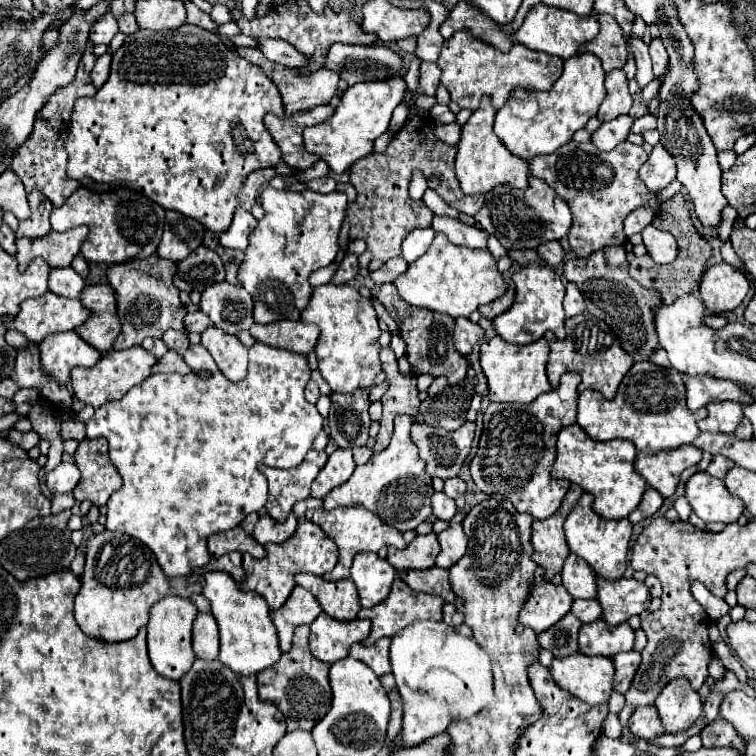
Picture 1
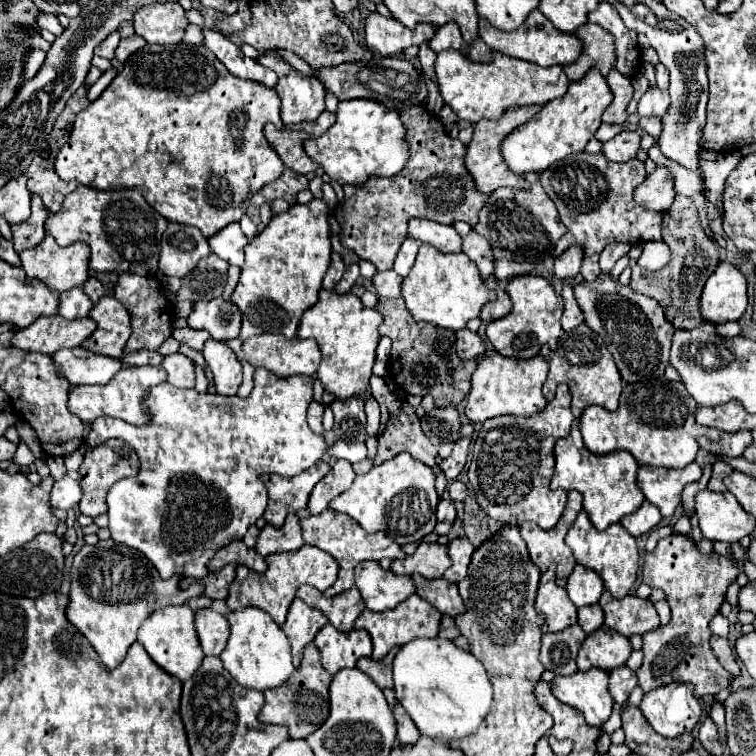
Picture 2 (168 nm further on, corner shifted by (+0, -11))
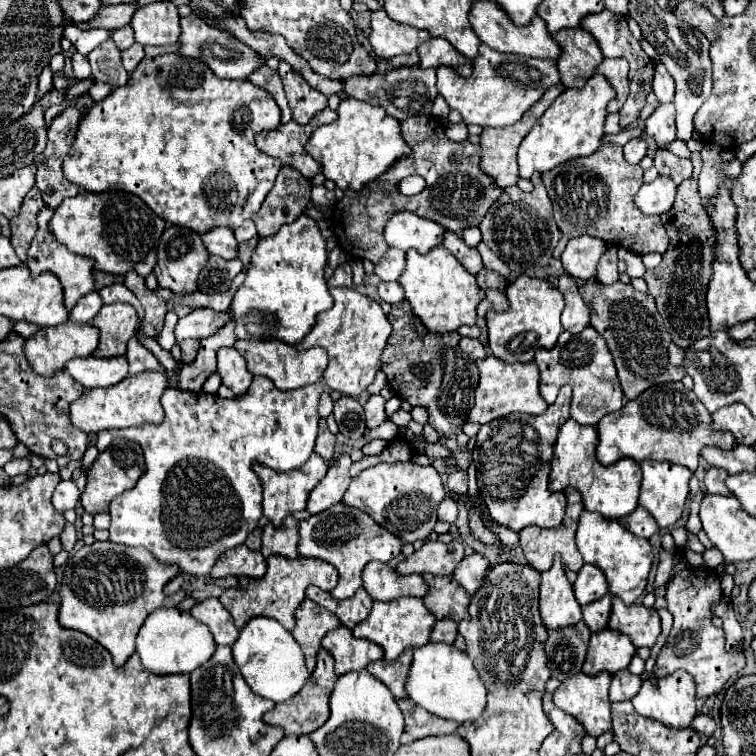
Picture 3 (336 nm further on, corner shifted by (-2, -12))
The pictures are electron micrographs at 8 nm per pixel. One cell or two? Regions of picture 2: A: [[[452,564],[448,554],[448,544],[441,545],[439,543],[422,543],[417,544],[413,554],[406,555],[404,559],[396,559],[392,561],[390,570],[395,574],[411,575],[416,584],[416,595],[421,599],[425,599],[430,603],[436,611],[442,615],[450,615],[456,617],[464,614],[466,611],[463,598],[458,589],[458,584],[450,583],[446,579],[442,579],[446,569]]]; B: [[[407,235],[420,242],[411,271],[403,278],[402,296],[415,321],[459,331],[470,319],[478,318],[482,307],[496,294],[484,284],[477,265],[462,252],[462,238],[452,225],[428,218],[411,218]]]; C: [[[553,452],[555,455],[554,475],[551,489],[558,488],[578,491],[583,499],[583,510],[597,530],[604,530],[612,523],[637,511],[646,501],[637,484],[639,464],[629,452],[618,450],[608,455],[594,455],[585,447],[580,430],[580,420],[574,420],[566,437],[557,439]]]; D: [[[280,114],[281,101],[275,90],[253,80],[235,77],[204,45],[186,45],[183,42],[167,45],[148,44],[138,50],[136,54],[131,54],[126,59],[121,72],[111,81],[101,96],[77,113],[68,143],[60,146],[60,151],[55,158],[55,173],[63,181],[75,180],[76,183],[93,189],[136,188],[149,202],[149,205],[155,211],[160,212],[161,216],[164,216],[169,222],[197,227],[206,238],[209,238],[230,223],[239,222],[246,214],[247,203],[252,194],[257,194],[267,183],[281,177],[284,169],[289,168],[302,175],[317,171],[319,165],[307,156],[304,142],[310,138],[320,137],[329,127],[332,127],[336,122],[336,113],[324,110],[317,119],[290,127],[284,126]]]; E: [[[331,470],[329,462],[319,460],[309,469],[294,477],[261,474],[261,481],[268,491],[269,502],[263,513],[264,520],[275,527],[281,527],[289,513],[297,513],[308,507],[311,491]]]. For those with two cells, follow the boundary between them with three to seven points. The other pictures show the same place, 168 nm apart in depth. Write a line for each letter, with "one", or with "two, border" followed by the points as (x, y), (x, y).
A: two, border (411, 575), (417, 573), (426, 578), (441, 578)
B: two, border (421, 244), (429, 243), (443, 253), (461, 252)
C: one
D: two, border (283, 126), (277, 127), (268, 122), (262, 128), (262, 133), (286, 167)
E: one

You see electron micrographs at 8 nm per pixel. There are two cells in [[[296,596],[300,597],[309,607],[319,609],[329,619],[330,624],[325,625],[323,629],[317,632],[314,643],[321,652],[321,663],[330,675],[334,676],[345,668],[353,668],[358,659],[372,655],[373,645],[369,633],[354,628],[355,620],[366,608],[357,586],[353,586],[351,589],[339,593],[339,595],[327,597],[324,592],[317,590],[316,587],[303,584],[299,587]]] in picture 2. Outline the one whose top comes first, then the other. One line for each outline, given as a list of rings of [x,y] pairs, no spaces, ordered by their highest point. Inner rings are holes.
[[[303,584],[299,587],[296,596],[300,597],[309,607],[323,612],[323,615],[329,619],[330,625],[342,632],[351,631],[354,628],[355,620],[366,608],[357,586],[339,595],[327,597],[316,587]]]
[[[330,624],[317,632],[314,643],[321,652],[323,667],[332,676],[342,669],[355,667],[358,659],[370,657],[373,651],[367,631],[353,628],[342,632]]]

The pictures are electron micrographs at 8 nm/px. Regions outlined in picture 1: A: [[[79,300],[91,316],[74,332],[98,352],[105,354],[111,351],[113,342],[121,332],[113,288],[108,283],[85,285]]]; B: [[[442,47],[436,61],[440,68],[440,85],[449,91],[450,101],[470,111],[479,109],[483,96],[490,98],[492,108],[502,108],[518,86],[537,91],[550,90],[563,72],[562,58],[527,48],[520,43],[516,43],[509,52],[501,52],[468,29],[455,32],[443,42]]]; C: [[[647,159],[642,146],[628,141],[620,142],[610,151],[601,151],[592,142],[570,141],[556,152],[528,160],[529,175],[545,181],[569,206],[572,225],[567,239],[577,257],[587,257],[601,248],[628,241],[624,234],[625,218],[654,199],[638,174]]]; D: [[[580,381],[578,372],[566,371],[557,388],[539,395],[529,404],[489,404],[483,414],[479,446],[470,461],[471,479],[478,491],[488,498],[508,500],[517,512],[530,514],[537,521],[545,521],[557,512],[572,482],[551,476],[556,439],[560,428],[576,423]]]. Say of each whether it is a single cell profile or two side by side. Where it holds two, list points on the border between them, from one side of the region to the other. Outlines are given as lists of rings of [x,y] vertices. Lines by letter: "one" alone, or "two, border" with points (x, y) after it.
A: one
B: one
C: one
D: one

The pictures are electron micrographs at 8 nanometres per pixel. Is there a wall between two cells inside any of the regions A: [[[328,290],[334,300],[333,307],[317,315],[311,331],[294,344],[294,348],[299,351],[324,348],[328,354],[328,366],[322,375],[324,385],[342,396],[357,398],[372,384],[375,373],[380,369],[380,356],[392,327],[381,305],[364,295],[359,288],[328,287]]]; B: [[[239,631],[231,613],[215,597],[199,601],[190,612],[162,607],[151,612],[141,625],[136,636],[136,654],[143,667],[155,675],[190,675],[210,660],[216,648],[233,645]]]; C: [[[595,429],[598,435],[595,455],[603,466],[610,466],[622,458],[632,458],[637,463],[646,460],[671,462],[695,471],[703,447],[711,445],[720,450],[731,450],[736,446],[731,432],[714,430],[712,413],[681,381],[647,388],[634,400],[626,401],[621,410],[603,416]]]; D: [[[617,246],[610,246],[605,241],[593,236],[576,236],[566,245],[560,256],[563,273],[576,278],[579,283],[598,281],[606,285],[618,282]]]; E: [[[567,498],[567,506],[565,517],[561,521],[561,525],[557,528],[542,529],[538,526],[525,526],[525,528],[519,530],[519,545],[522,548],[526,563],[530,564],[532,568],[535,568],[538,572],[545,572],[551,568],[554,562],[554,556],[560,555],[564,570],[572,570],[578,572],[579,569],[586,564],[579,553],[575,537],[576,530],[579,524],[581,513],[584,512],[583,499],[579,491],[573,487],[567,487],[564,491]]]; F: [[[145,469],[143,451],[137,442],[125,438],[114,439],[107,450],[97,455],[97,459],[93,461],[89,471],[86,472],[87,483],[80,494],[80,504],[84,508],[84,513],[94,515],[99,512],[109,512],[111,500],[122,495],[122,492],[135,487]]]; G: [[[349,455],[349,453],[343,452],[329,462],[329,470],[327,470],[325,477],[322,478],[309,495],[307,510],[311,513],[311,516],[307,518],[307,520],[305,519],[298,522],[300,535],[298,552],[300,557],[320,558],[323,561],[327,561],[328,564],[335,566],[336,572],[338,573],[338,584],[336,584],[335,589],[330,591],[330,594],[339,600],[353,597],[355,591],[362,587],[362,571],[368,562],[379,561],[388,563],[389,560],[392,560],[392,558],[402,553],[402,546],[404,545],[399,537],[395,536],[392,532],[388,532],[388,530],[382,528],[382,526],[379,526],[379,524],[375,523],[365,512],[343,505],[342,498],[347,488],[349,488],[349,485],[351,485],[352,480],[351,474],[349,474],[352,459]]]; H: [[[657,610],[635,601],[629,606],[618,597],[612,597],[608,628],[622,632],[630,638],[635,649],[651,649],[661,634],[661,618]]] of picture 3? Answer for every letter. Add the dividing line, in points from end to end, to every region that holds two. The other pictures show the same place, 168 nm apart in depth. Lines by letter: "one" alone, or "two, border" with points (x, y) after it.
A: one
B: two, border (190, 612), (208, 628), (213, 641), (218, 646)
C: one
D: two, border (608, 245), (598, 260), (595, 269), (595, 280)
E: one
F: one
G: two, border (341, 503), (335, 503), (327, 509), (311, 515)
H: one

